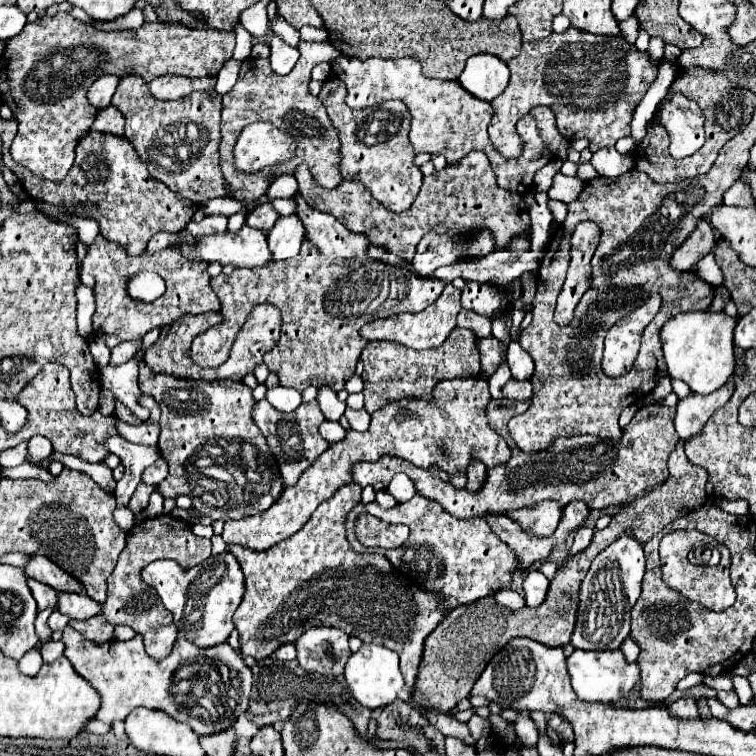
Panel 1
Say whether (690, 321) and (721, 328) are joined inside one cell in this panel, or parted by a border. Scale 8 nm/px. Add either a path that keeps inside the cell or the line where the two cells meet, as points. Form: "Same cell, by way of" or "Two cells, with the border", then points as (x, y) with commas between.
Same cell, by way of (706, 327)

